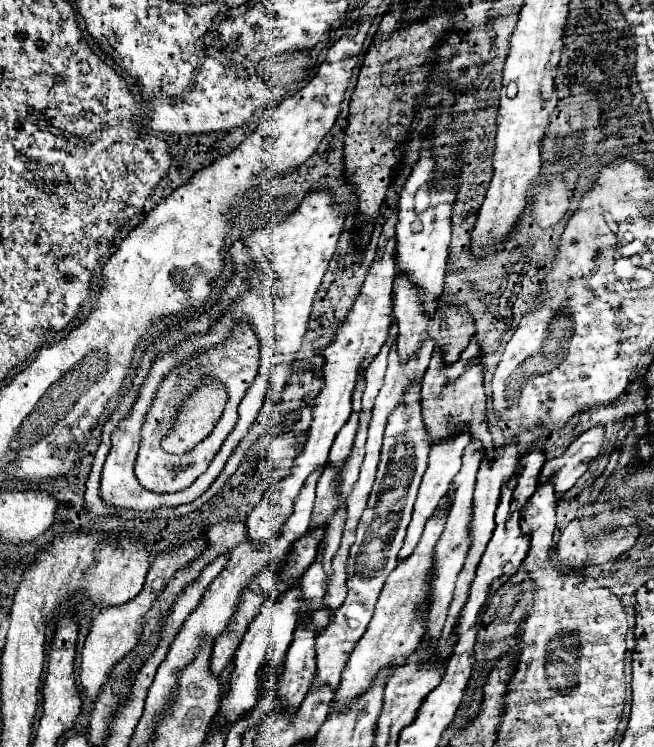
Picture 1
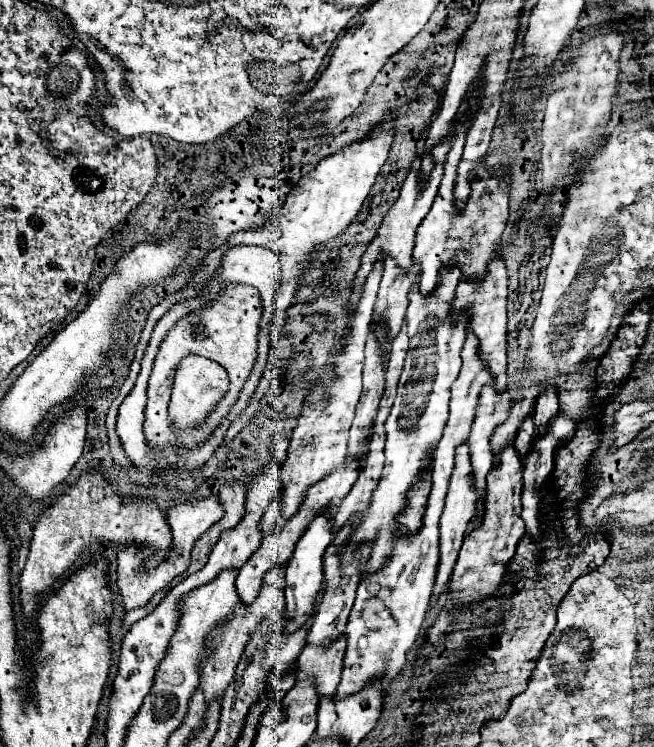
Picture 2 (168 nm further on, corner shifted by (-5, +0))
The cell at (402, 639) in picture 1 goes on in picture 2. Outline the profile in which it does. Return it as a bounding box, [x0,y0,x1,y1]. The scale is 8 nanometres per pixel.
[430,441,476,605]

